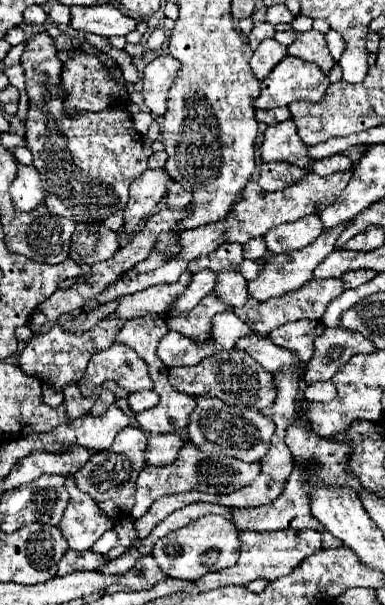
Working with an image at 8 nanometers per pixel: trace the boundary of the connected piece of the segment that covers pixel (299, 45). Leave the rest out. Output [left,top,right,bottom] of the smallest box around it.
[287,30,335,74]

